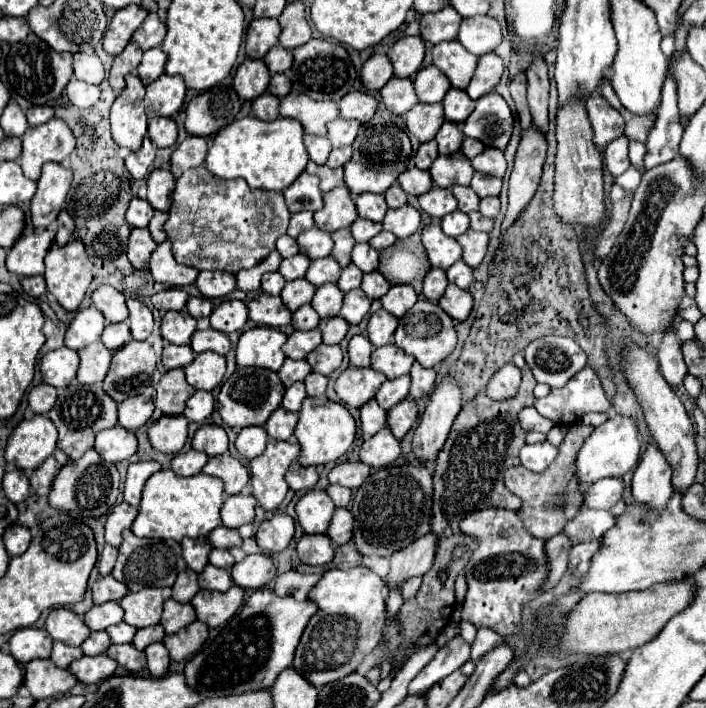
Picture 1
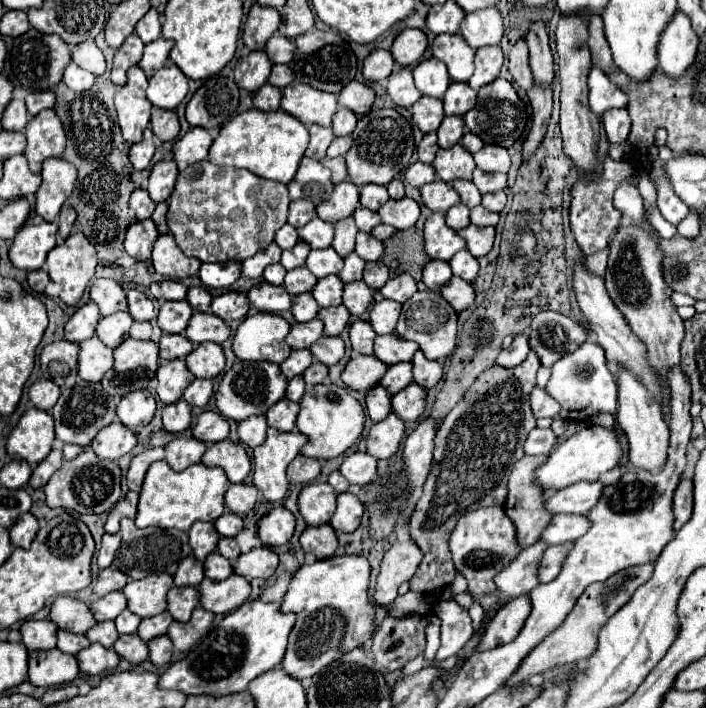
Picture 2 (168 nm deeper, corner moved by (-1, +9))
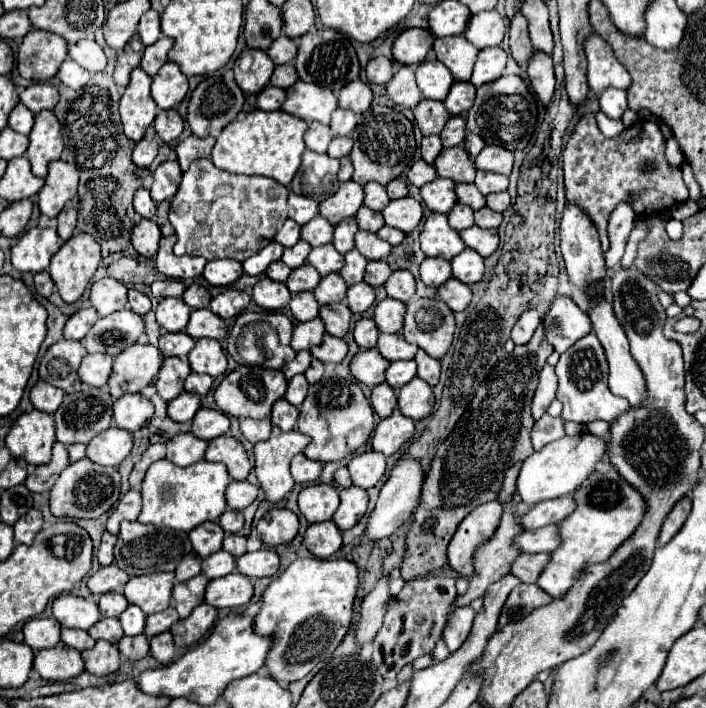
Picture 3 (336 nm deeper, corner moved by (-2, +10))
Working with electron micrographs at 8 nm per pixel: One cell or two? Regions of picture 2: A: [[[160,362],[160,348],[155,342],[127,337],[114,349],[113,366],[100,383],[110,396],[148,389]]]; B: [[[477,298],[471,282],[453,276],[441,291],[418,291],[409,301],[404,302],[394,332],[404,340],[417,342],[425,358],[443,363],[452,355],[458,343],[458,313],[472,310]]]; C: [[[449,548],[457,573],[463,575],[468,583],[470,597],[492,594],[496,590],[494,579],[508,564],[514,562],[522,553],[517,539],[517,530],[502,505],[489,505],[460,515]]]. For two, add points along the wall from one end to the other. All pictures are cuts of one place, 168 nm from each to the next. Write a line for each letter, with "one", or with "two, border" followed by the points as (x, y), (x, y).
A: one
B: two, border (440, 291), (442, 297), (458, 312)
C: one

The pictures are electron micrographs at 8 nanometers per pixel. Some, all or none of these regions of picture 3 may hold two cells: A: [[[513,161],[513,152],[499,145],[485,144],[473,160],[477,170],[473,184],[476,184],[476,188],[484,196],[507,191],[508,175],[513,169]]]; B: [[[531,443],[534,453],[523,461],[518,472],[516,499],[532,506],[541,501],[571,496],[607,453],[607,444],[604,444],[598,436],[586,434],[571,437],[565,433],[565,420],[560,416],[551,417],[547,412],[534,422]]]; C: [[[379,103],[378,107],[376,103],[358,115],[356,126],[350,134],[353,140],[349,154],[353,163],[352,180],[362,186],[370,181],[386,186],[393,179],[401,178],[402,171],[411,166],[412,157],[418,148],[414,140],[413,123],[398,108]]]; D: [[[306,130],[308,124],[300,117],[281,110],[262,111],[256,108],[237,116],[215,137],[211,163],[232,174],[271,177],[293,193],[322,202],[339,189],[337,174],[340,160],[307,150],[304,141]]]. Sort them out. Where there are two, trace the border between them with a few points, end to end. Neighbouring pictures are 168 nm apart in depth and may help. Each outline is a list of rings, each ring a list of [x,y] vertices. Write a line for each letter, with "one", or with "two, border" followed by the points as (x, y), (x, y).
A: two, border (477, 170), (499, 172), (507, 176)
B: two, border (566, 435), (551, 440), (534, 451)
C: one
D: two, border (306, 150), (300, 155), (300, 163), (293, 174), (289, 188)

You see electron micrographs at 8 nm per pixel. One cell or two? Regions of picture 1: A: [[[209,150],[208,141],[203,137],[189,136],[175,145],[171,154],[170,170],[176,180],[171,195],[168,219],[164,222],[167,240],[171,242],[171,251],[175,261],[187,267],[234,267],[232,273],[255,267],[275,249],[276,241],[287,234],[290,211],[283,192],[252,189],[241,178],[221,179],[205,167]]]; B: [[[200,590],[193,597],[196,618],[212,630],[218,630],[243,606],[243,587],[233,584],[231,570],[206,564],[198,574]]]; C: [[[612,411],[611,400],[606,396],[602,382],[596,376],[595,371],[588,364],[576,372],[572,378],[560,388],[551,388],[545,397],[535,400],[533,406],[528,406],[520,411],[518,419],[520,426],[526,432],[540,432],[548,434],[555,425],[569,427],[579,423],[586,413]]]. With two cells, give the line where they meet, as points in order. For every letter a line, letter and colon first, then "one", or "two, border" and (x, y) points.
A: two, border (204, 164), (187, 169), (176, 180)
B: two, border (232, 583), (226, 590), (222, 591), (201, 588)
C: two, border (533, 405), (543, 416), (549, 418), (555, 424)

